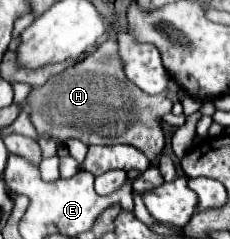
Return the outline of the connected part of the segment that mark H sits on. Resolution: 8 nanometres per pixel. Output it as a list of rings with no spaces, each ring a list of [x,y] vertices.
[[[115,39],[105,41],[99,49],[91,51],[87,59],[55,75],[41,89],[33,89],[29,99],[31,123],[37,133],[47,133],[59,143],[69,137],[79,139],[85,145],[125,143],[141,149],[149,161],[155,161],[165,149],[161,115],[170,113],[173,106],[167,97],[167,89],[149,95],[135,87],[125,75],[125,65],[119,57],[119,45]]]

